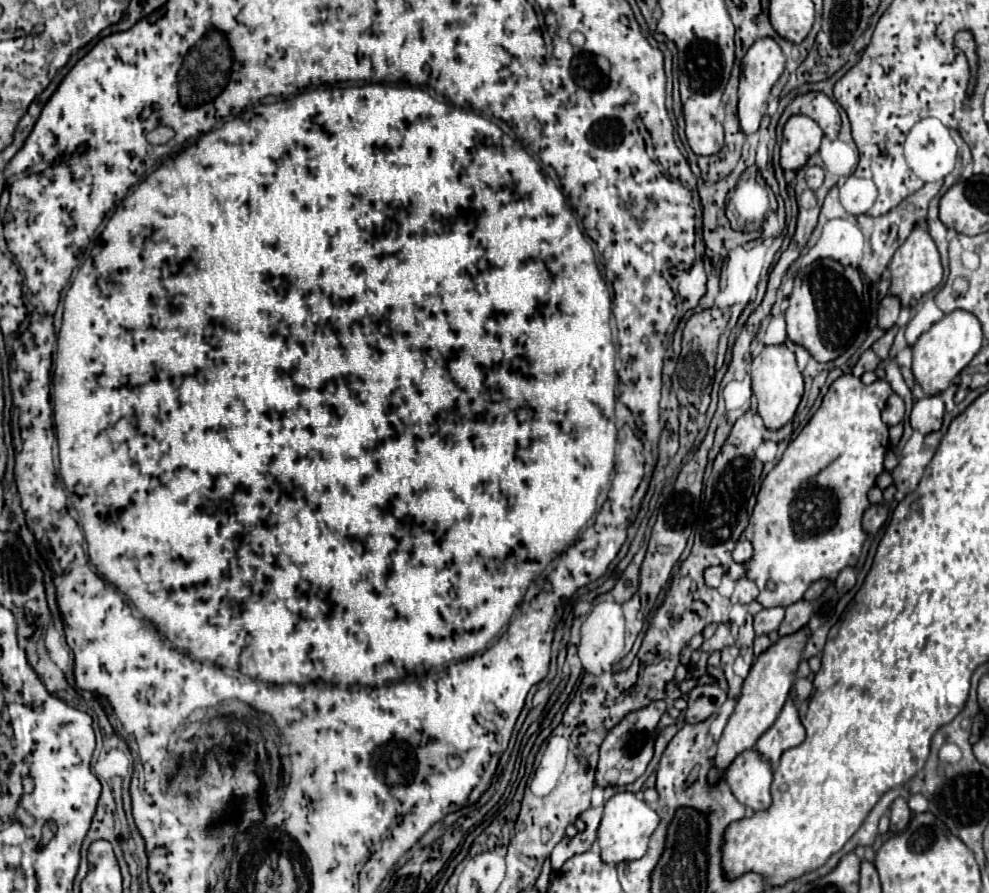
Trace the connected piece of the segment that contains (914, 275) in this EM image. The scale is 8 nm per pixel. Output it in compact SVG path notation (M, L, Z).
M920 228L912 230L908 240L896 250L888 268L892 274L890 294L898 296L902 300L902 306L912 304L912 300L920 300L926 292L930 292L932 288L936 288L942 282L942 264L940 264L938 248L936 248L932 236Z

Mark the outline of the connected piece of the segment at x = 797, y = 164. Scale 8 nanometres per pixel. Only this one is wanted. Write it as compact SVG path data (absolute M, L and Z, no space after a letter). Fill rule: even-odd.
M792 116L784 126L780 164L784 170L800 170L812 154L818 152L822 128L808 116Z

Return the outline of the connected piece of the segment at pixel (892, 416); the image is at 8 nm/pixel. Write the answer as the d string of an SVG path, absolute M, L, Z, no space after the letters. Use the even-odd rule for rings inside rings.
M892 394L892 396L888 398L888 402L886 402L884 412L882 412L882 420L884 420L884 424L888 424L888 426L896 426L896 424L902 422L902 418L904 418L904 402L902 402L900 396Z

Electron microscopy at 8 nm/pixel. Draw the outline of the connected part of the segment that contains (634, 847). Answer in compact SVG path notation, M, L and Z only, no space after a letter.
M618 792L614 794L604 808L604 816L598 828L598 844L602 850L602 860L608 864L620 864L620 862L630 862L638 860L646 854L648 840L652 832L658 826L658 814L636 794L632 792Z

